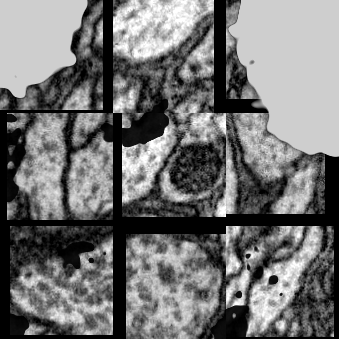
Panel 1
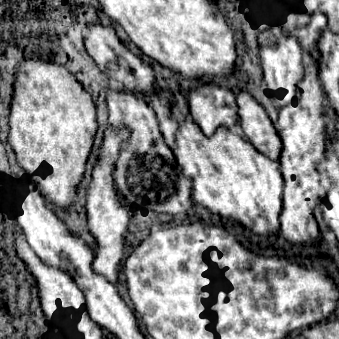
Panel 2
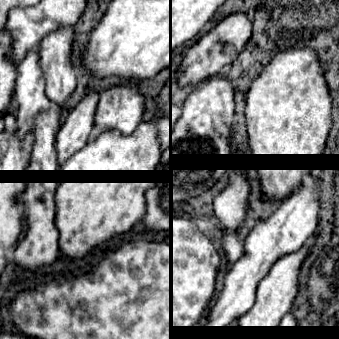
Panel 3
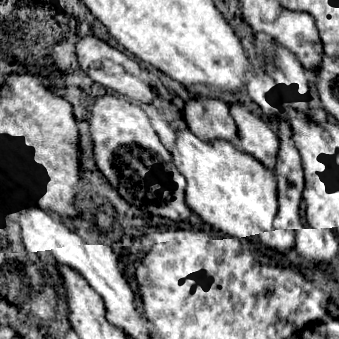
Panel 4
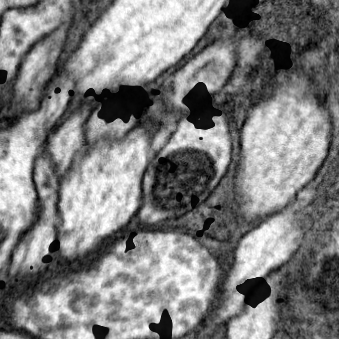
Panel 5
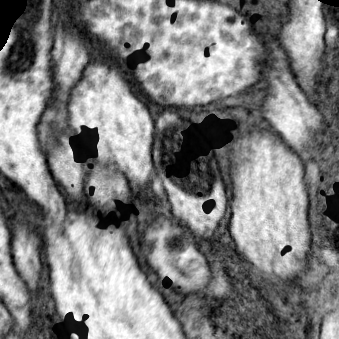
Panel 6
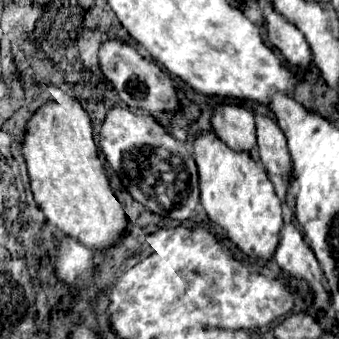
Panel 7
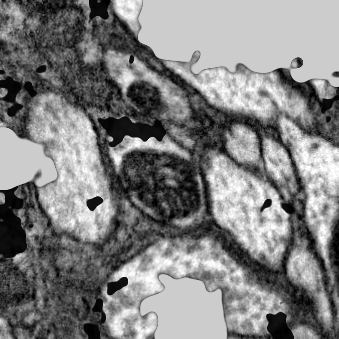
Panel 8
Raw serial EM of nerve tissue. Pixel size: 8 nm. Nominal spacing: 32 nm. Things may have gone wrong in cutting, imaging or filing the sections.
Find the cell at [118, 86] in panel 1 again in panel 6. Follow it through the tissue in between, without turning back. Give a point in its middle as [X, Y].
[106, 186]

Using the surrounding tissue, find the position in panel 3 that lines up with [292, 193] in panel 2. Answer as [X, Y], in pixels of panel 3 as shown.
[46, 207]

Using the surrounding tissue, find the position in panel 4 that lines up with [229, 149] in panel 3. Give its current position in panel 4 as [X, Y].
[97, 158]

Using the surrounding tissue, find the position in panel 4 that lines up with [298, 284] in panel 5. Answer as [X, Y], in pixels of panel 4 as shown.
[53, 283]

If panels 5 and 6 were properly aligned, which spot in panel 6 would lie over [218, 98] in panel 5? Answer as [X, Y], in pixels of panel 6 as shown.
[204, 248]

